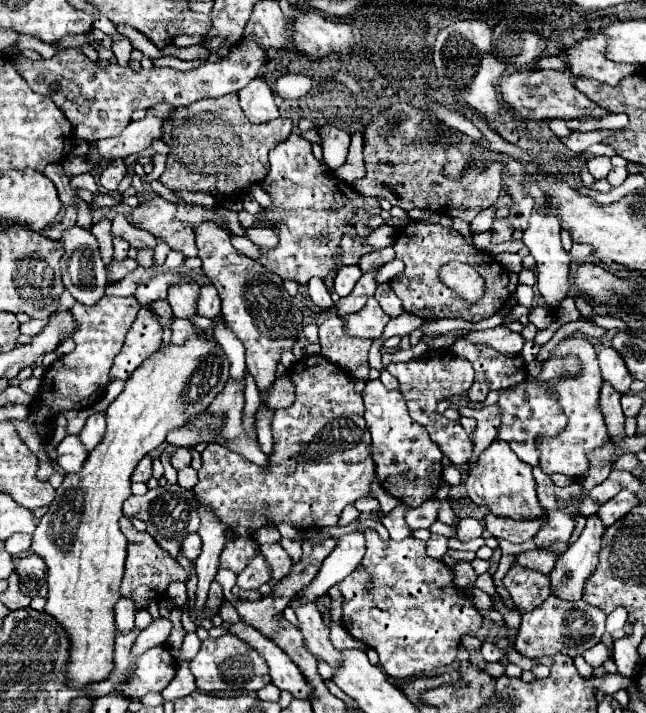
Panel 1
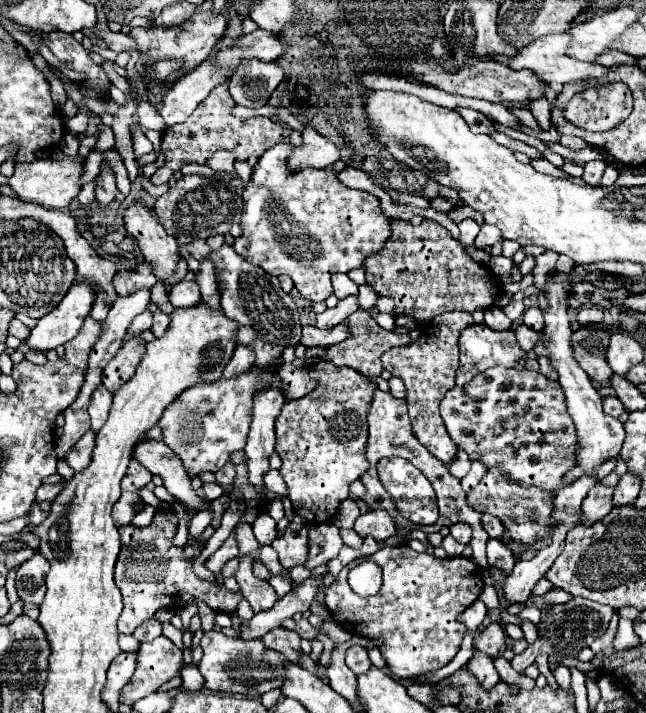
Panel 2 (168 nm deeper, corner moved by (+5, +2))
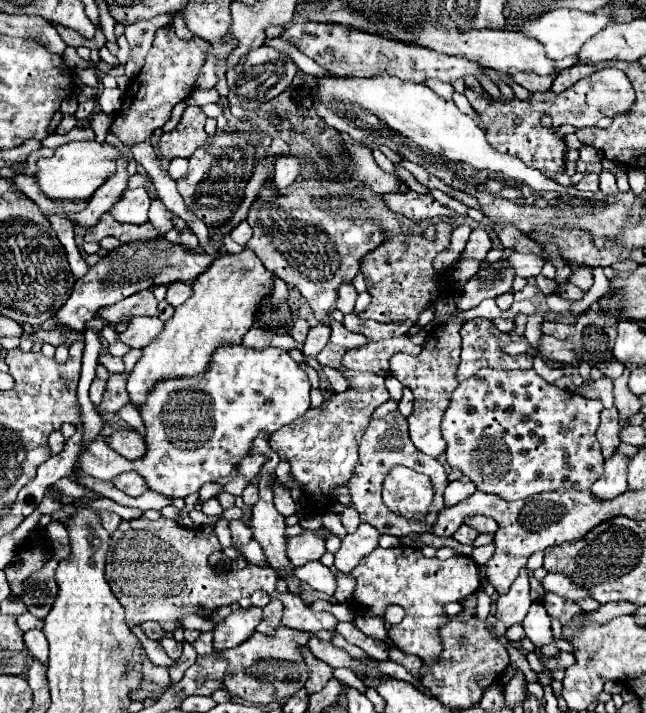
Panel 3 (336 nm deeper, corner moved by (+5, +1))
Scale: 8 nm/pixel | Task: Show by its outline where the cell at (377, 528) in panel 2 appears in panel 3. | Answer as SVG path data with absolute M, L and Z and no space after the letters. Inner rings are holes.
M360 524L354 534L342 538L342 546L336 552L334 566L340 572L352 572L352 568L360 562L362 556L370 554L378 546L378 530L370 524Z

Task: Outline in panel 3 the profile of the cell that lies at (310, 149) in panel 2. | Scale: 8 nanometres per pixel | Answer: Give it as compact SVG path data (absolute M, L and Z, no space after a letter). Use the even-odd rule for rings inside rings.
M280 156L276 160L276 174L272 180L272 188L274 190L288 188L296 180L298 174L300 174L300 160L296 160L292 156Z

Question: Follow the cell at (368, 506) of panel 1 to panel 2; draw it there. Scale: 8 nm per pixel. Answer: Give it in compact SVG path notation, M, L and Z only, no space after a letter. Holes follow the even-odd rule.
M346 499L346 501L340 505L338 513L334 515L332 523L334 523L336 527L340 527L340 529L352 529L358 515L360 515L360 511L358 511L356 501L354 501L354 499Z

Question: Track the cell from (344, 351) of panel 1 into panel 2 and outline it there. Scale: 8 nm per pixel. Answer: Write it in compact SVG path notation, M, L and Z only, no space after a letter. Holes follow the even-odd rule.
M356 311L352 313L348 319L348 329L350 329L350 335L342 341L342 343L336 343L332 347L326 349L326 355L324 359L338 365L338 367L352 367L356 369L358 373L362 375L380 375L382 371L382 361L380 361L380 355L392 347L402 347L402 345L408 345L410 343L410 337L408 335L396 335L394 331L384 331L368 313L364 311Z

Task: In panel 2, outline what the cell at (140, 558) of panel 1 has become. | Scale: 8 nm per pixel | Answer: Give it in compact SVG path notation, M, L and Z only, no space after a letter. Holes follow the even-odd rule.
M156 515L156 527L132 527L122 525L120 527L120 541L122 549L116 563L114 581L124 597L124 611L118 621L118 631L130 635L136 627L140 627L144 621L152 619L158 609L174 609L194 603L196 599L204 599L208 607L214 611L234 611L238 601L242 599L242 593L226 591L224 587L218 587L216 583L208 583L192 573L192 561L184 557L182 547L172 545L172 537L176 533L176 515Z

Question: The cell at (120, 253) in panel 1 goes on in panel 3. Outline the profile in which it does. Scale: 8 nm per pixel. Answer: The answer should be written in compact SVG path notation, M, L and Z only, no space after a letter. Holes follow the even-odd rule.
M96 114L96 116L92 118L92 128L94 128L98 140L100 140L100 138L106 138L106 132L108 132L110 124L112 124L112 118L110 118L108 114Z

